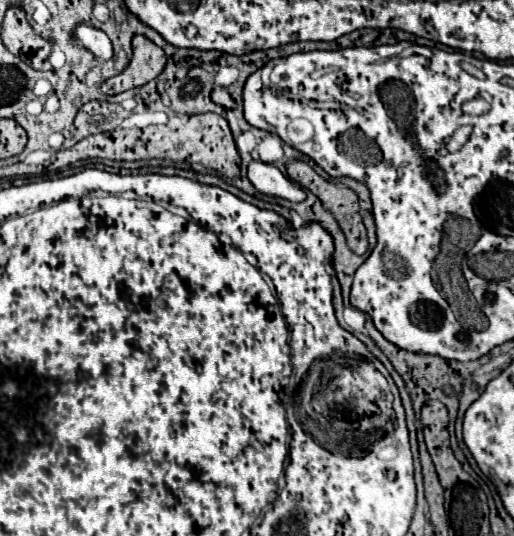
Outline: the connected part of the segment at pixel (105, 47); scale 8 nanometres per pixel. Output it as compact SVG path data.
M80 24L76 28L76 40L80 46L88 48L98 60L110 60L112 58L112 44L102 30L92 28L90 24Z

